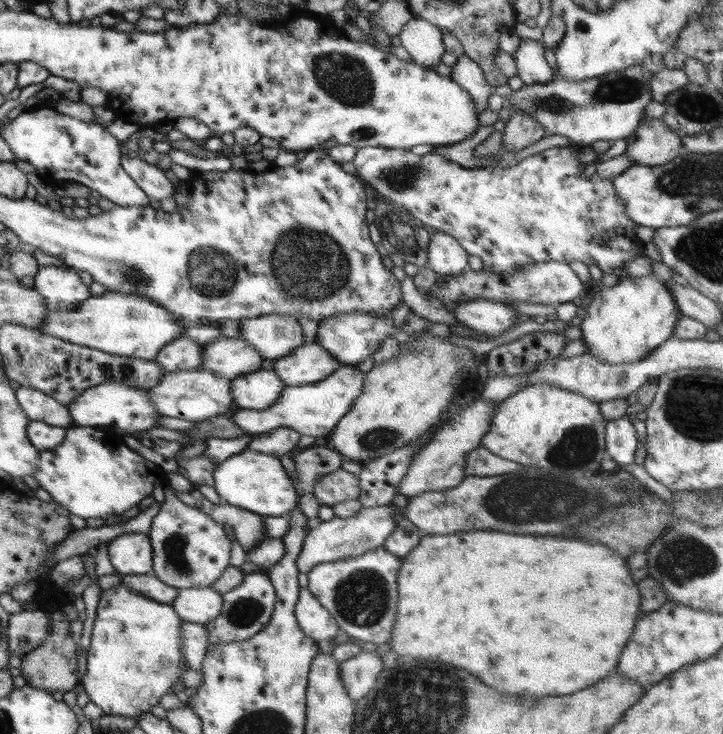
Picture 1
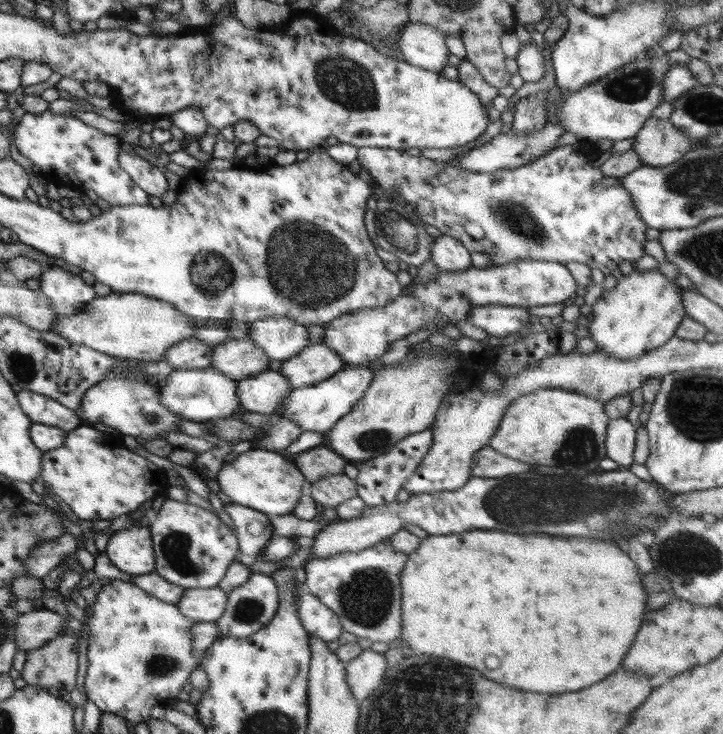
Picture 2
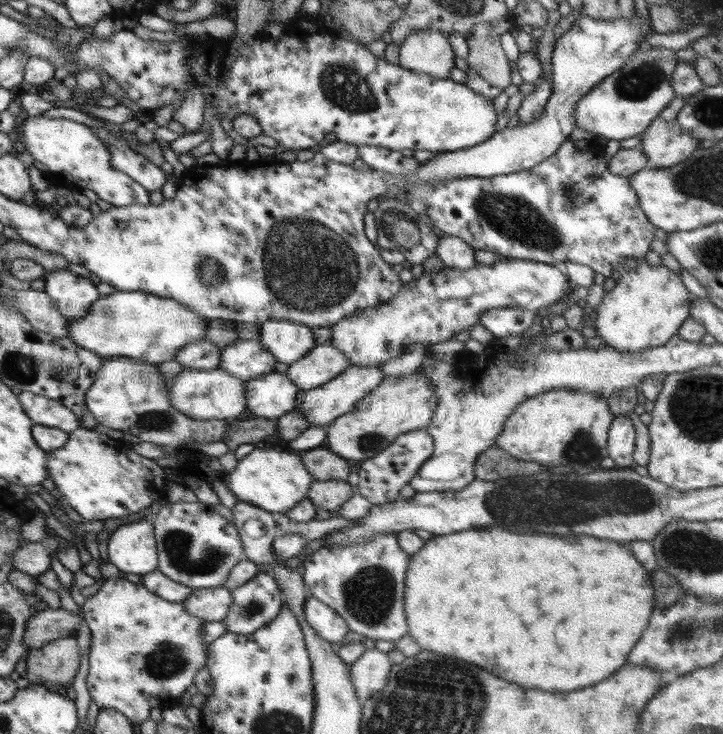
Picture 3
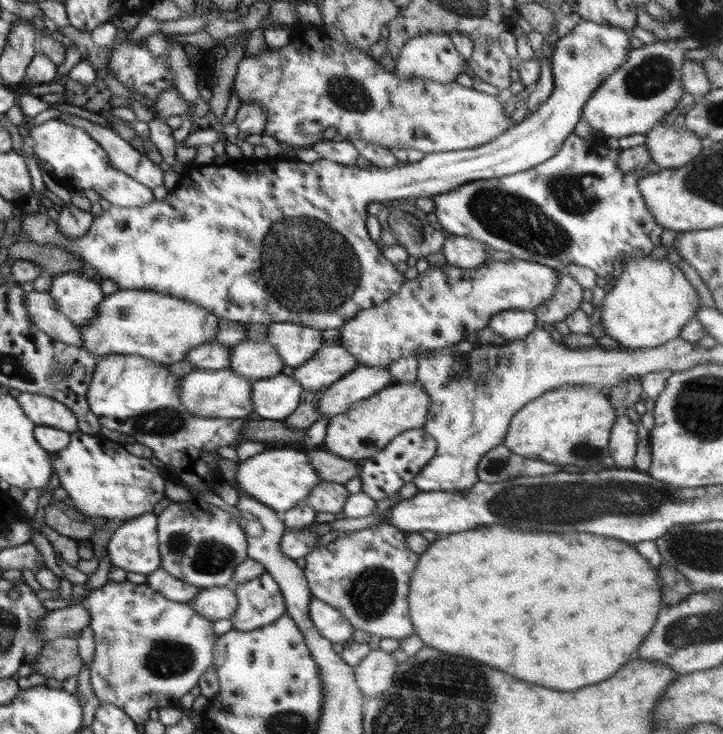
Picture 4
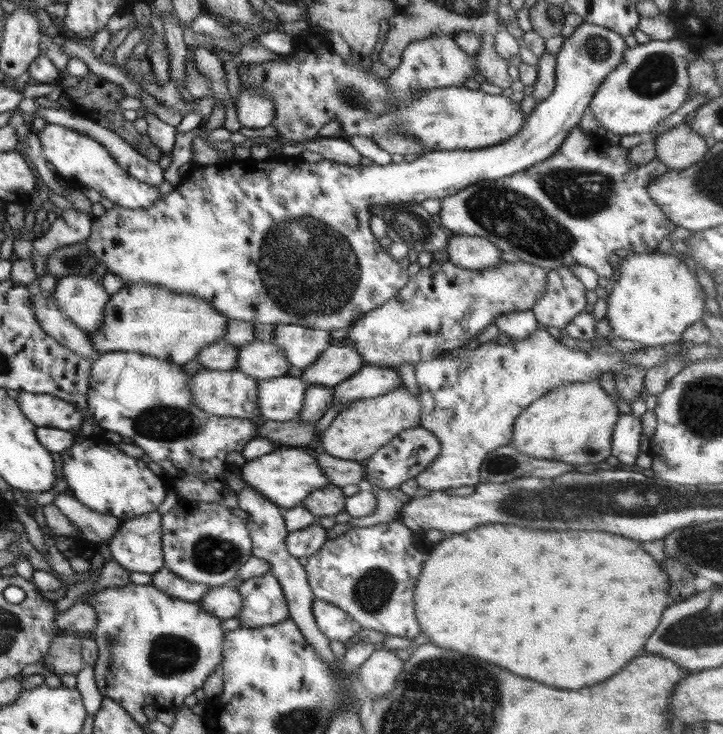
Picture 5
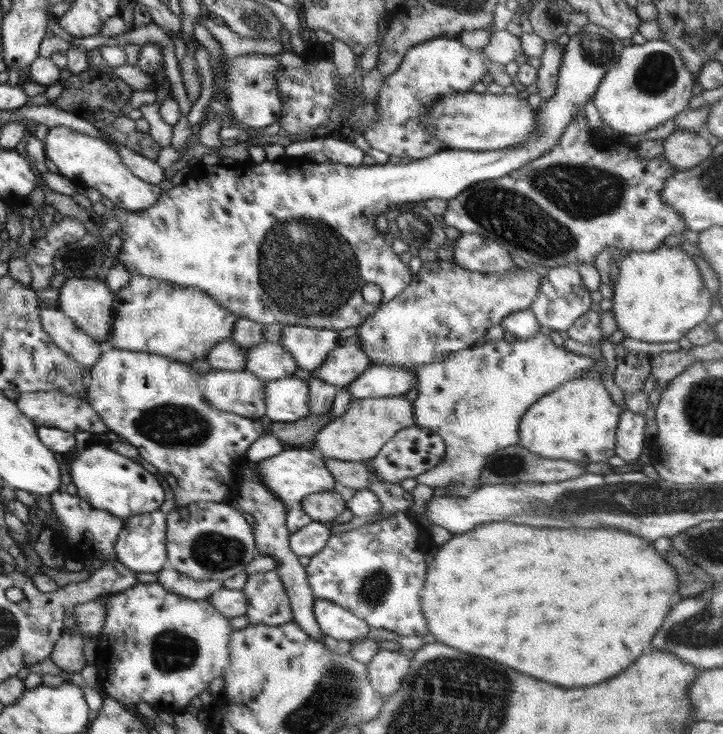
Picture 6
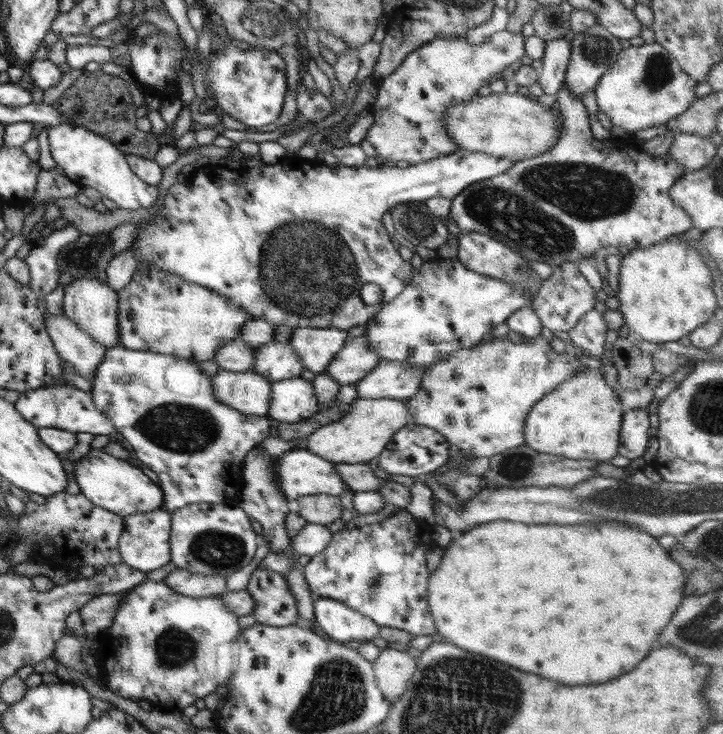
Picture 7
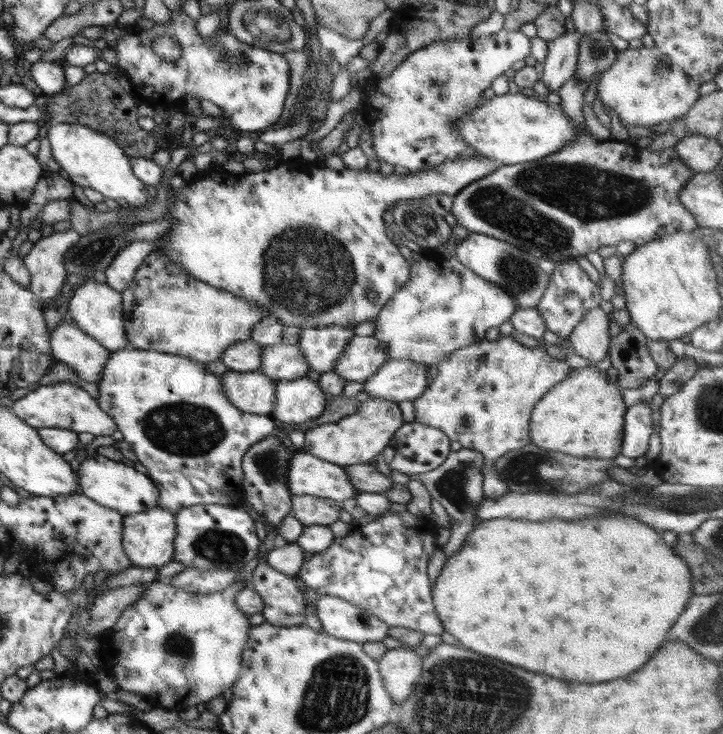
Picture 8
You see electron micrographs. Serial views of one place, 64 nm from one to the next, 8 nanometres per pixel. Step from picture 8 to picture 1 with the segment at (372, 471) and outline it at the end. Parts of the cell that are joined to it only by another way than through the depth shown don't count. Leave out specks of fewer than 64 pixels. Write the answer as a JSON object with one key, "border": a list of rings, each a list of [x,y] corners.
{"border":[[[310,446],[291,455],[297,469],[297,477],[306,484],[314,485],[322,477],[340,470],[344,457],[322,446]]]}

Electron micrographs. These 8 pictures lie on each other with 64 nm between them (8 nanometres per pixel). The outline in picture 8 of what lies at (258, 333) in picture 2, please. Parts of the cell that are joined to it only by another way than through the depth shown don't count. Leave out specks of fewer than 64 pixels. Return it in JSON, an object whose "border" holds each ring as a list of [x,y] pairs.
{"border":[[[338,325],[306,328],[302,330],[297,344],[302,349],[310,370],[325,373],[333,370],[334,364],[354,335],[354,329]]]}

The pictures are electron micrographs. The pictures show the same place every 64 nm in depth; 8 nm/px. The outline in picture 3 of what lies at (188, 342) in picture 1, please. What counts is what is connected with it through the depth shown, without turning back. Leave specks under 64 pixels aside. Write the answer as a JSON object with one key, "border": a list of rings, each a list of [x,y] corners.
{"border":[[[198,340],[192,344],[184,344],[174,356],[174,361],[187,369],[214,370],[220,364],[222,349],[208,340]]]}

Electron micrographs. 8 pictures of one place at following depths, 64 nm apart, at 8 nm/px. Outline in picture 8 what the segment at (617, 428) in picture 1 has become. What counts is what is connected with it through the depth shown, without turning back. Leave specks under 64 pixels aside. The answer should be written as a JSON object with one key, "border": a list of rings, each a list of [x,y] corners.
{"border":[[[638,402],[627,408],[620,452],[622,456],[636,459],[648,450],[650,434],[656,430],[652,427],[652,411],[646,402]]]}

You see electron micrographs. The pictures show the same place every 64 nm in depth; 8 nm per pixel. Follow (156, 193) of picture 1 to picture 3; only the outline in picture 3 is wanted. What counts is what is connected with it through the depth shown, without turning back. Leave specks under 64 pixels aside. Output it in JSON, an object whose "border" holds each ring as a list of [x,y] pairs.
{"border":[[[90,126],[89,130],[105,145],[111,158],[111,166],[125,172],[135,182],[144,186],[149,192],[163,188],[167,173],[160,167],[149,162],[144,156],[140,156],[129,148],[129,145],[119,140],[112,132],[103,128]]]}

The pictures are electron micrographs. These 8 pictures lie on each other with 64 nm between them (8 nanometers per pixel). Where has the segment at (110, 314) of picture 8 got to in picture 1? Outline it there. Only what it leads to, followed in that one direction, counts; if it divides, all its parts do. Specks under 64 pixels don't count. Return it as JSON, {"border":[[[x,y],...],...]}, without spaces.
{"border":[[[40,267],[34,276],[33,287],[44,296],[46,307],[52,311],[70,312],[92,297],[90,287],[71,268]]]}

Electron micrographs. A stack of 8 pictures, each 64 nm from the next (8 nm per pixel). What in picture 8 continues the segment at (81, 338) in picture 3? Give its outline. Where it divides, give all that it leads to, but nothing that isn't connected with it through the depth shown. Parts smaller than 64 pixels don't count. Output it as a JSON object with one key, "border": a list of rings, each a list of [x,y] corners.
{"border":[[[153,252],[146,256],[128,288],[124,288],[121,293],[122,317],[128,339],[126,346],[187,356],[201,363],[214,362],[232,344],[250,339],[250,332],[254,330],[254,326],[266,316],[266,311],[258,303],[196,279],[178,262],[169,260],[169,256],[161,252]]]}

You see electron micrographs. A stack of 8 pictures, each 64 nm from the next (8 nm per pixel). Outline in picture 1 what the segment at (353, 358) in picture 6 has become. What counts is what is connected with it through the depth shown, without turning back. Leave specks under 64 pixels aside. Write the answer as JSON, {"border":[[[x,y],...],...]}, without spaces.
{"border":[[[314,342],[276,359],[274,371],[287,386],[300,386],[324,380],[342,366],[332,353]]]}

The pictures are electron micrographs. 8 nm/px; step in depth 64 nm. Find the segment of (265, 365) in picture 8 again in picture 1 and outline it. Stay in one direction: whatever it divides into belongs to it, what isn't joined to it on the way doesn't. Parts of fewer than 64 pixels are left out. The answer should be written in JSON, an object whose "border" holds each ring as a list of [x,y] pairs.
{"border":[[[220,337],[204,344],[202,367],[229,379],[262,369],[262,355],[242,337]]]}

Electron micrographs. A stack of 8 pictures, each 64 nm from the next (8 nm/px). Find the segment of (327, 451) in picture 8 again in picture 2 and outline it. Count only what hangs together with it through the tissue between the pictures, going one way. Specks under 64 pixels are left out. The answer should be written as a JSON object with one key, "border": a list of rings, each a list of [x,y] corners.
{"border":[[[439,350],[435,352],[436,356],[431,358],[404,359],[400,364],[376,370],[364,397],[326,433],[333,451],[349,462],[359,463],[382,454],[412,433],[428,429],[436,420],[436,411],[450,389],[448,375],[452,375],[452,369],[462,360],[462,354],[458,352],[445,355]]]}

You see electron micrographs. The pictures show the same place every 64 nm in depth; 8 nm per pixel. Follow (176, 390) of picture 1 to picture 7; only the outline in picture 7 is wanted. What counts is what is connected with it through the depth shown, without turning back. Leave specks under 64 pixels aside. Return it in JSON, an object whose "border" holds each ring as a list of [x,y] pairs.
{"border":[[[218,370],[212,376],[215,396],[224,404],[248,415],[266,416],[272,403],[272,381],[254,370]]]}

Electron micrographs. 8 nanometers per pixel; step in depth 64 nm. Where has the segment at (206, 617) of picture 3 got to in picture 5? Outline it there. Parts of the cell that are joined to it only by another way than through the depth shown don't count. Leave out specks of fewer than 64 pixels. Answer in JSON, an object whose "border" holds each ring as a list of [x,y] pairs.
{"border":[[[227,584],[210,589],[200,600],[200,604],[205,612],[224,621],[236,617],[242,611],[242,606],[244,606],[237,589],[229,587]]]}

